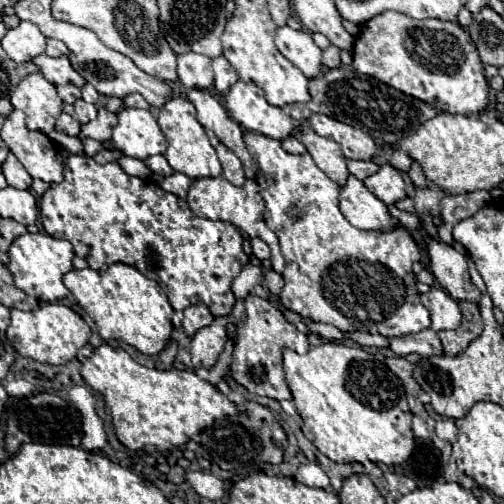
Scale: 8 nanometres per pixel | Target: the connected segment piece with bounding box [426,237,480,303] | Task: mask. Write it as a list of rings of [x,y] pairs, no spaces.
[[[428,237],[428,253],[432,263],[432,273],[440,281],[440,285],[456,299],[456,301],[468,301],[478,303],[480,291],[470,281],[468,275],[468,263],[466,257],[460,255],[456,249],[448,247],[446,243]]]

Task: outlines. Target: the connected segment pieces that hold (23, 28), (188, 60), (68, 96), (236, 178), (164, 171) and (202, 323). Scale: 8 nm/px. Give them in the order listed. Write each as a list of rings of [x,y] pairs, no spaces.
[[[22,21],[16,29],[8,29],[2,39],[2,49],[6,51],[6,57],[16,63],[32,61],[46,51],[46,37],[34,23]]]
[[[198,53],[178,55],[178,79],[188,89],[210,89],[214,85],[212,59]]]
[[[58,85],[58,95],[64,103],[74,103],[76,99],[80,99],[80,89],[74,85]]]
[[[222,143],[216,147],[216,153],[218,153],[218,159],[220,159],[222,169],[224,169],[222,177],[228,179],[232,185],[238,185],[238,187],[240,187],[240,185],[246,181],[240,159],[238,159],[226,145],[222,145]]]
[[[152,155],[152,157],[144,159],[144,163],[146,163],[154,173],[158,173],[158,175],[162,175],[162,177],[168,177],[168,175],[174,173],[174,169],[168,165],[168,161],[166,161],[164,155]]]
[[[192,305],[188,309],[184,309],[184,319],[182,319],[182,329],[188,337],[192,337],[198,329],[210,325],[214,321],[214,317],[210,315],[206,305]]]

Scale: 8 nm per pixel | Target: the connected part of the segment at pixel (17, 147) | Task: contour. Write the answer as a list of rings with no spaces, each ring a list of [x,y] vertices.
[[[18,109],[4,119],[2,139],[34,179],[42,179],[46,183],[60,183],[64,179],[62,155],[44,133],[36,133],[26,127],[24,113]]]

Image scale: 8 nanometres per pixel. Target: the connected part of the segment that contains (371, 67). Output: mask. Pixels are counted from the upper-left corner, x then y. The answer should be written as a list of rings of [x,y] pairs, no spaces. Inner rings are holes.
[[[386,11],[362,25],[362,33],[354,43],[352,67],[414,99],[434,105],[442,113],[474,117],[488,107],[490,85],[482,73],[484,67],[476,45],[468,31],[452,21],[416,21],[402,13]]]

